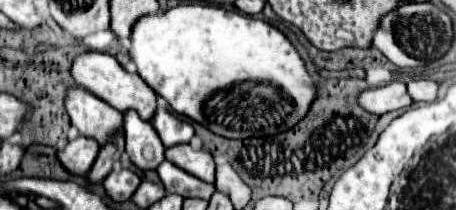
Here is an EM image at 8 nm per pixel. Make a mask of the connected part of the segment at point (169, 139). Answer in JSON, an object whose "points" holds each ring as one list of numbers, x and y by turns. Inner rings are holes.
{"points":[[163,104,157,106,157,112,151,124,157,130,165,148,175,146,175,144,185,144,193,138,193,126,187,120,181,120,179,116,171,114]]}

